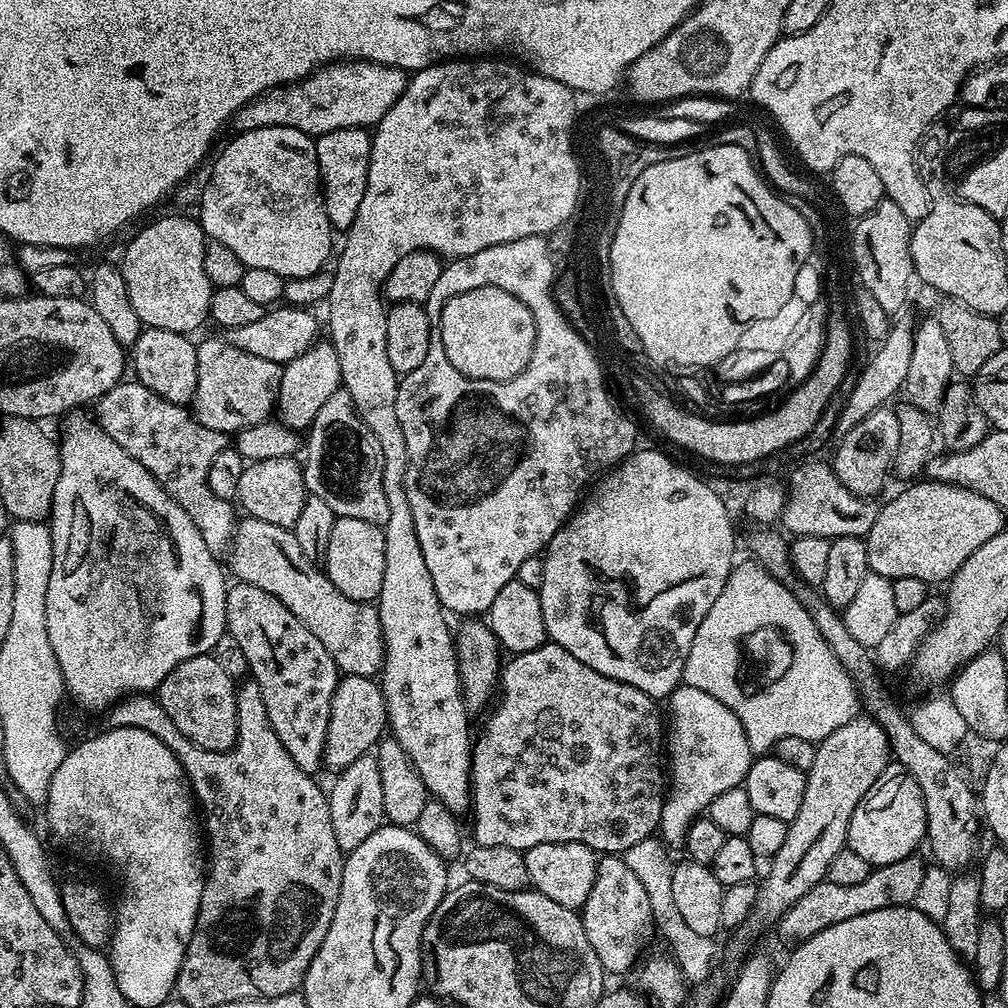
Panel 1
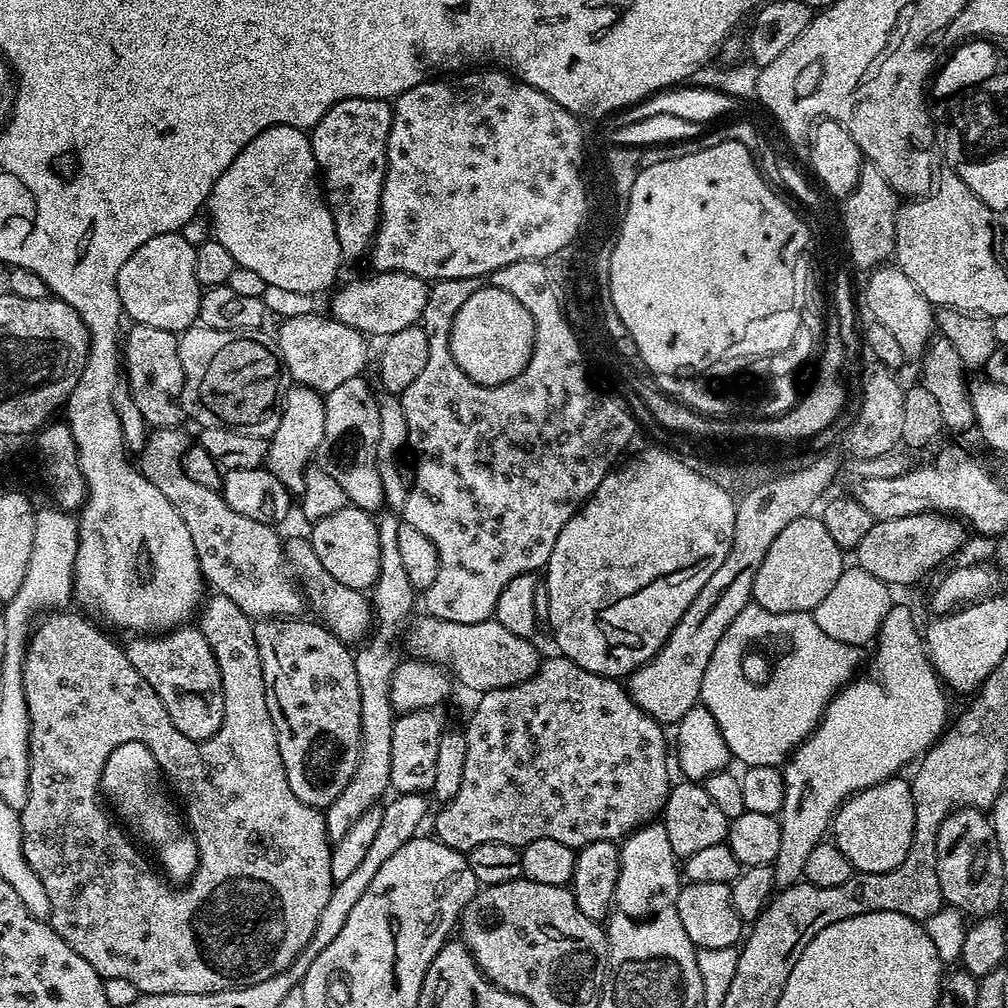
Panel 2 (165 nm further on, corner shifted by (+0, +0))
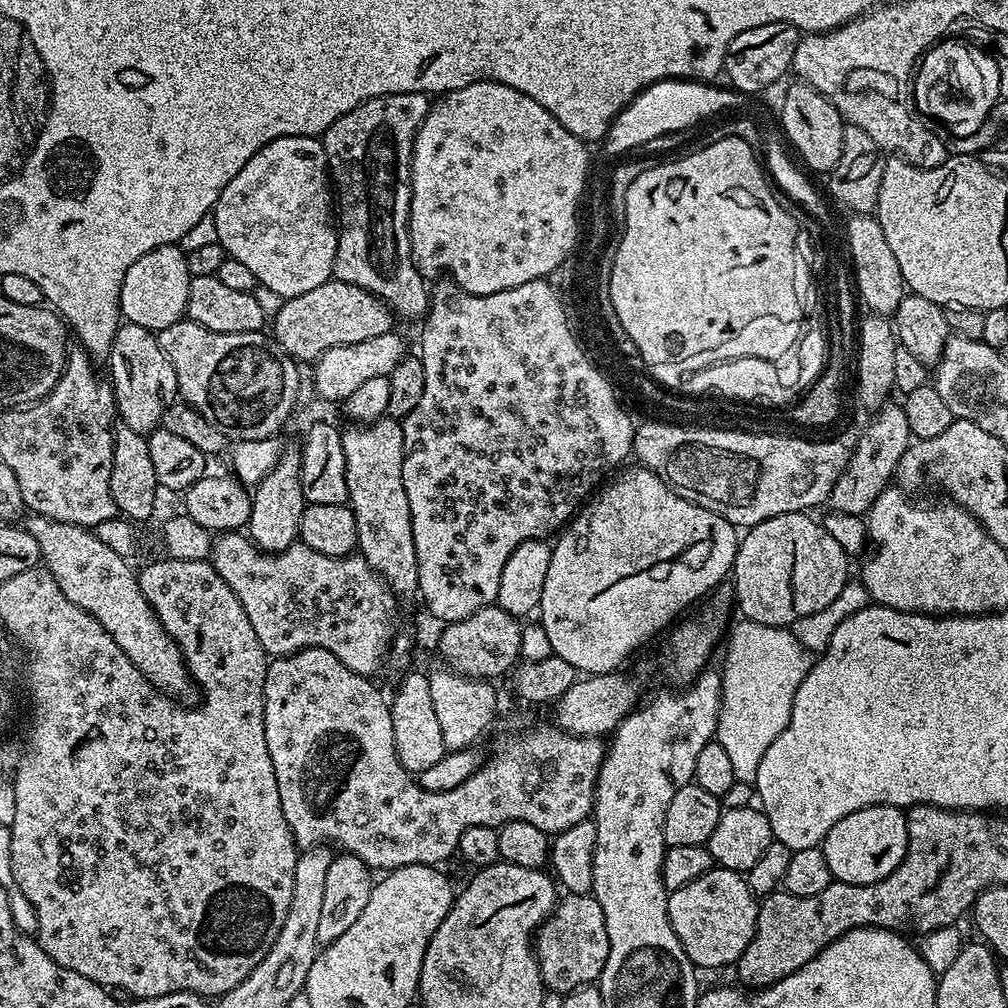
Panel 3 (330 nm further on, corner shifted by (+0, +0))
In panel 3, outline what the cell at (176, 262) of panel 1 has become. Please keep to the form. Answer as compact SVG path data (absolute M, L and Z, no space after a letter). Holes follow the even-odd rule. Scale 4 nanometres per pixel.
M167 244L158 250L150 250L126 270L126 278L120 291L120 314L129 324L159 330L174 322L185 319L188 311L190 288L186 285L192 280L188 273L188 257L183 248Z

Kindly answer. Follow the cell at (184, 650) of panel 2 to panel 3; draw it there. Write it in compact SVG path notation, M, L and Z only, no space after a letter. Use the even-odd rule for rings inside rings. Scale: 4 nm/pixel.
M28 514L23 517L22 526L30 534L34 534L34 538L38 538L43 567L56 579L62 594L66 594L66 598L70 598L74 606L86 610L86 614L90 614L104 627L106 634L110 634L110 638L118 642L122 654L126 654L126 658L130 658L130 662L138 666L138 670L158 691L180 702L188 702L184 700L190 699L195 692L197 695L197 685L188 673L188 666L184 663L180 645L174 642L172 635L165 630L162 622L156 617L151 602L142 594L137 573L134 568L132 572L131 566L128 565L129 561L125 557L114 554L110 545L102 542L102 538L98 538L93 529L83 528L77 524L67 524L45 516Z

